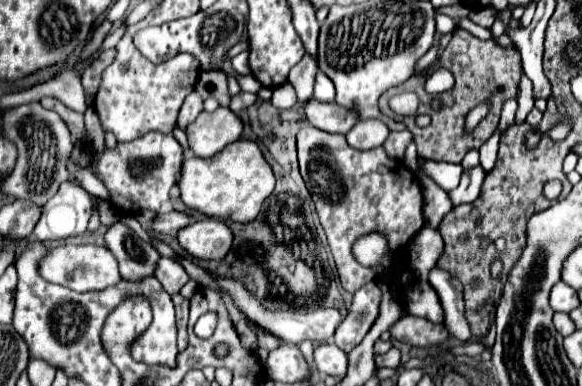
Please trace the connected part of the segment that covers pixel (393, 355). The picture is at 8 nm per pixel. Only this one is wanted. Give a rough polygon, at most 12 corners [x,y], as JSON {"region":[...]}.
{"region":[[392,347],[384,355],[376,355],[376,367],[400,365],[400,351]]}

